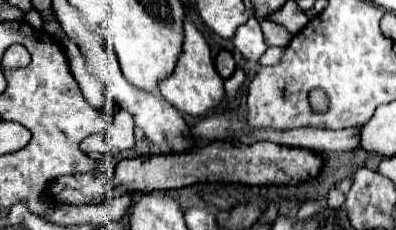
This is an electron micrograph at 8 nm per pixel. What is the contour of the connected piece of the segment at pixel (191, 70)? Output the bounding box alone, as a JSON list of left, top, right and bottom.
[158,17,224,117]

